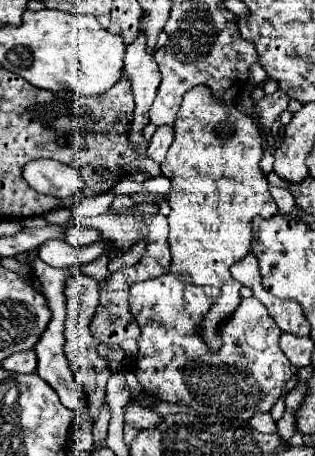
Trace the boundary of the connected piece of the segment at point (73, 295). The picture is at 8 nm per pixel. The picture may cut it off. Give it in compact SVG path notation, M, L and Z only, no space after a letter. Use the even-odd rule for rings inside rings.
M83 273L75 275L69 279L67 283L67 301L69 301L69 307L67 307L67 329L65 329L65 337L67 337L67 343L65 343L65 353L67 353L67 359L71 363L71 369L75 373L75 379L77 379L77 385L79 389L85 393L87 397L87 419L89 421L97 421L97 413L101 409L101 405L105 403L105 385L111 377L111 371L109 371L109 365L103 357L99 357L97 353L97 343L95 337L91 337L91 331L89 331L89 323L91 323L91 317L99 305L99 283L93 279L93 277L87 277Z

